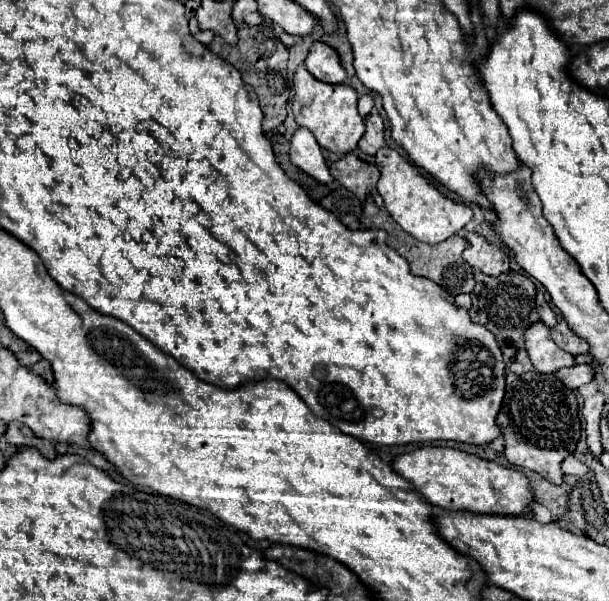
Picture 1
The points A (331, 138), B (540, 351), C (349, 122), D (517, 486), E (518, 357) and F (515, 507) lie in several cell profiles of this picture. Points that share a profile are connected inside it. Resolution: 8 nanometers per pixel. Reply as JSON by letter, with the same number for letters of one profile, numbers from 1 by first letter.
{"A":1,"B":2,"C":1,"D":3,"E":4,"F":3}

